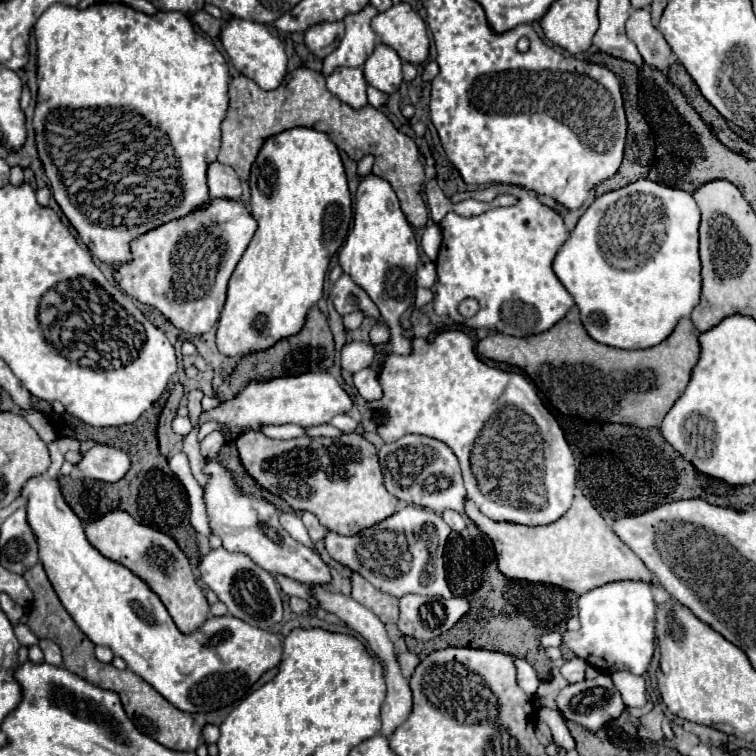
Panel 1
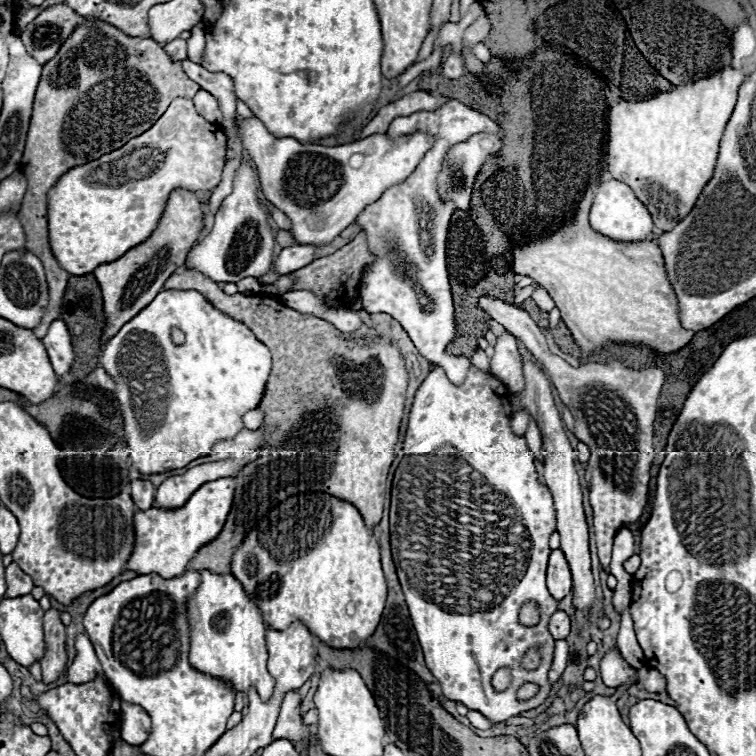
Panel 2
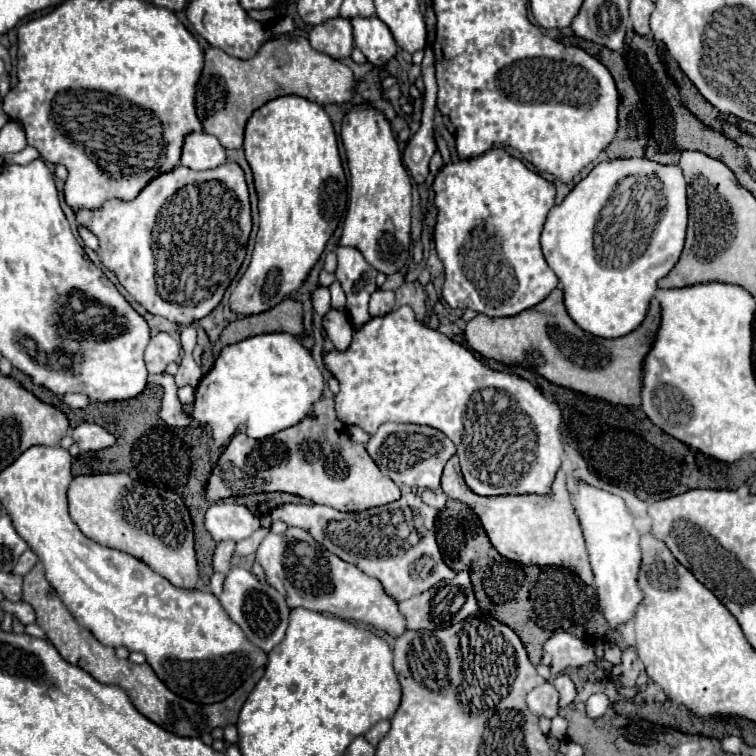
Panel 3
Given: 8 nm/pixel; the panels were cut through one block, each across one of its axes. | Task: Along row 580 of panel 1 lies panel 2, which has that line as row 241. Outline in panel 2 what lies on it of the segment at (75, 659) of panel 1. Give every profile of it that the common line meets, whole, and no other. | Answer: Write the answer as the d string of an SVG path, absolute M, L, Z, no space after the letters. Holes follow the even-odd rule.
M88 18L88 22L74 30L74 34L64 42L64 46L58 50L58 54L44 64L42 78L36 90L34 100L34 114L30 120L26 150L22 156L20 172L28 180L28 190L24 194L24 202L20 208L20 222L26 232L26 250L38 256L44 264L46 280L48 280L48 306L46 312L36 328L32 328L36 338L44 338L48 326L58 318L60 302L66 290L68 272L62 270L52 256L50 240L48 240L48 192L54 188L54 184L64 176L68 170L88 164L92 160L98 160L104 154L110 154L112 150L118 150L128 140L140 136L146 132L158 118L164 114L164 110L170 106L174 98L194 98L194 94L200 90L196 82L192 82L184 70L182 62L174 62L164 50L154 42L152 38L134 38L124 34L122 30L116 30L114 26L108 26L100 20Z

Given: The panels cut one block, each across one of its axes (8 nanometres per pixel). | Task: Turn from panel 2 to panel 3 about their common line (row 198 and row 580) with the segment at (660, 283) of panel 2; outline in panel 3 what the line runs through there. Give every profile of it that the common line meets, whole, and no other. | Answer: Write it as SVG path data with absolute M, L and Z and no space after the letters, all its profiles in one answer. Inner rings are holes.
M452 456L442 474L442 490L448 498L460 500L470 506L472 512L480 518L492 546L500 556L520 562L526 566L560 566L576 572L584 584L592 584L594 576L588 562L588 552L582 536L582 528L578 516L572 506L572 498L568 492L568 474L560 470L552 484L552 492L548 496L476 496L464 484L458 456Z

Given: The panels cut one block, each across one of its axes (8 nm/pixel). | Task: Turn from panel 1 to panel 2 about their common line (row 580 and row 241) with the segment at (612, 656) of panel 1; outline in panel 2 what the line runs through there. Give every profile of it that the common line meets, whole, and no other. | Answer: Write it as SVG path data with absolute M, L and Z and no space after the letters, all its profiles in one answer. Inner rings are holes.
M608 180L598 186L594 204L590 210L590 226L602 236L618 242L644 242L650 238L654 228L646 206L634 196L634 192L624 182L618 182L618 180Z

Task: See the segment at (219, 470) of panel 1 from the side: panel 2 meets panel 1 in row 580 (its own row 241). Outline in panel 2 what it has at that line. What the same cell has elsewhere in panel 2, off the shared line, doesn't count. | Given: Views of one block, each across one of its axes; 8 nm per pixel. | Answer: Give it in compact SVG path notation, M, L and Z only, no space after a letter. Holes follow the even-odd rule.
M256 116L236 118L234 132L238 134L244 150L252 156L260 172L264 196L292 220L290 230L292 236L298 240L298 244L316 244L316 246L332 242L344 228L356 222L356 218L366 206L376 202L388 188L402 184L416 170L420 158L434 144L434 136L426 132L412 132L398 138L390 138L388 134L372 134L364 140L334 148L320 144L300 144L294 138L274 138Z

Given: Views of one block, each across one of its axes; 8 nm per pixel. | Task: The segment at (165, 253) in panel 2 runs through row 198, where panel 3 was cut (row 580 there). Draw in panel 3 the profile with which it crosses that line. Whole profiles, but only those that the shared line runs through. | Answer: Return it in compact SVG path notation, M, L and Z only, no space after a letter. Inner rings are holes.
M128 474L76 476L68 490L68 504L72 520L90 540L142 560L176 588L196 588L198 566L192 520L174 492L134 482Z

